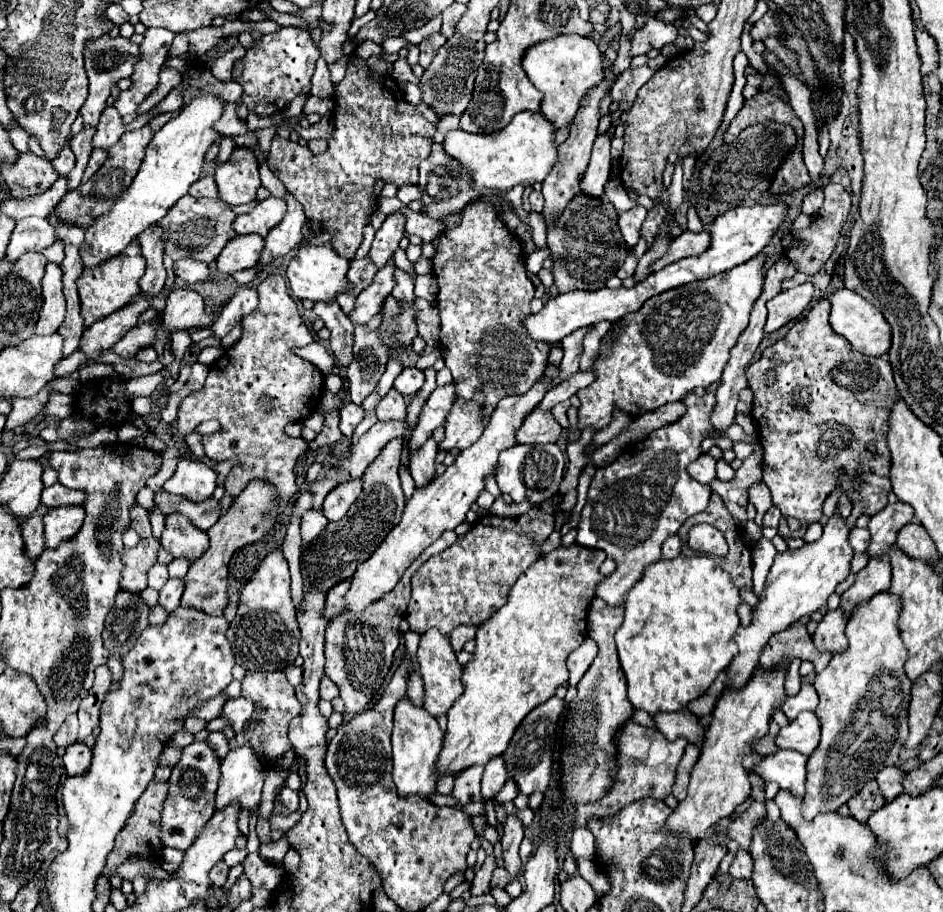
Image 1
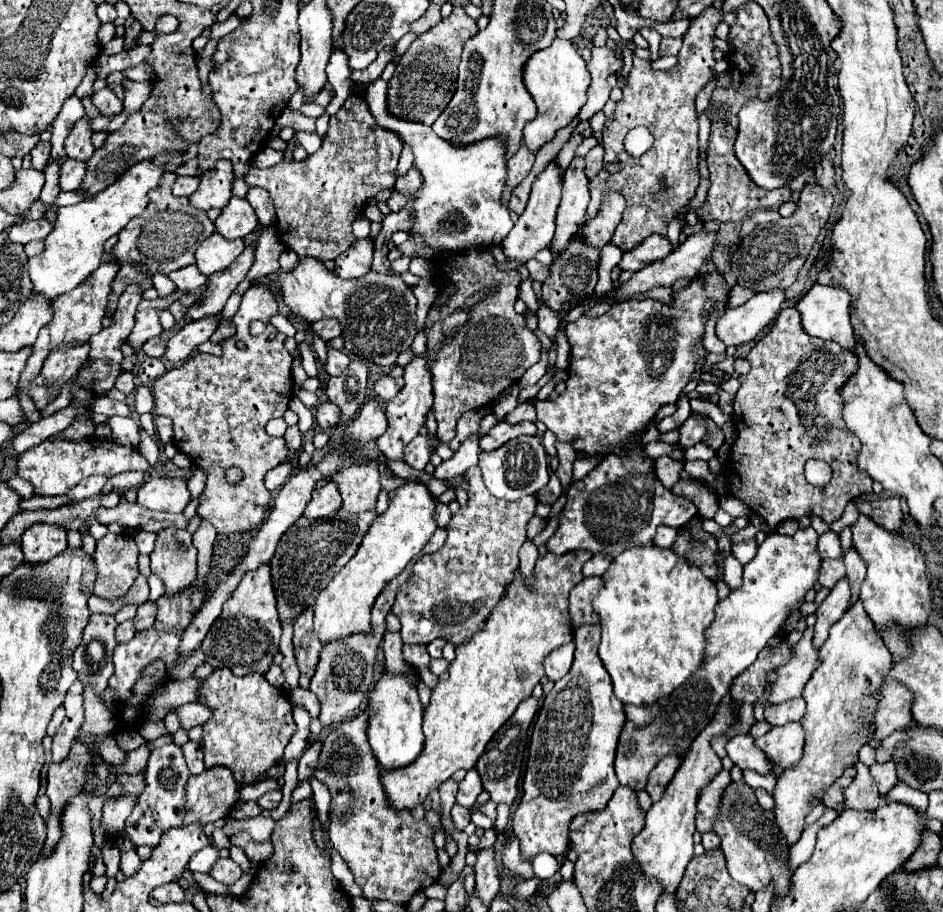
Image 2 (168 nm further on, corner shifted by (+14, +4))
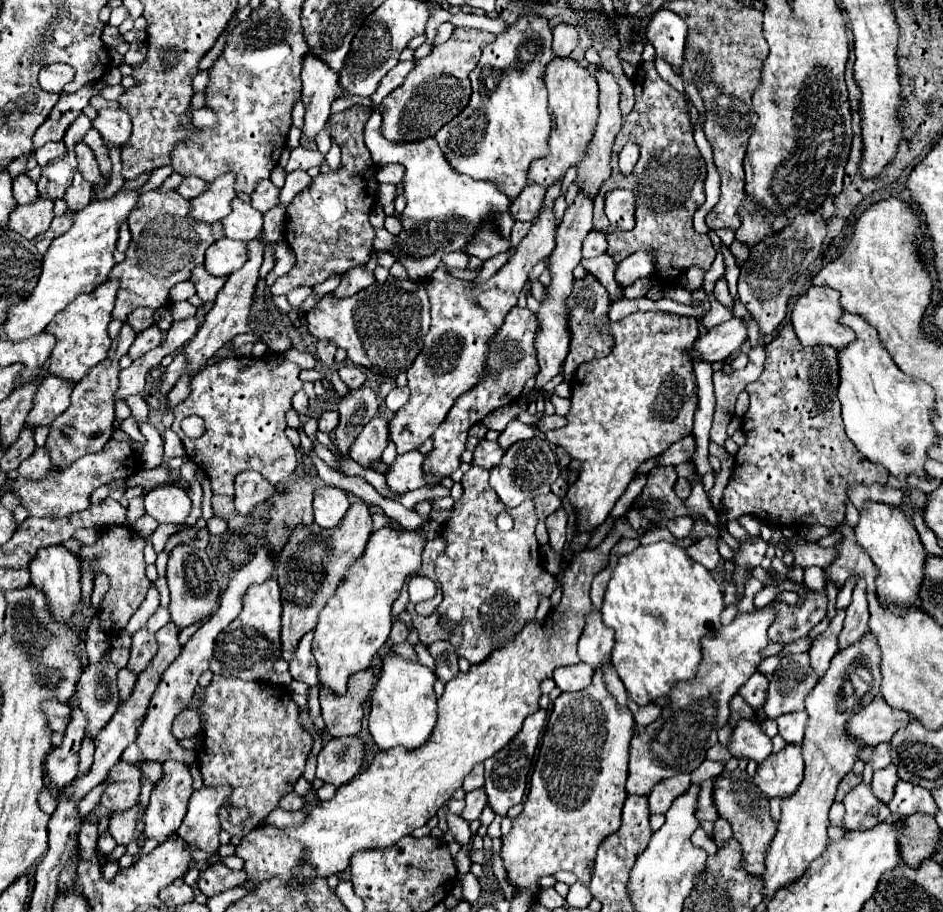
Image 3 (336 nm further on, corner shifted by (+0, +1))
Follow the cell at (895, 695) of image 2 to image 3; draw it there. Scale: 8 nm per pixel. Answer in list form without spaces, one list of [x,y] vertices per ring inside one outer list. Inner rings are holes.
[[[880,695],[872,699],[862,711],[854,713],[846,723],[848,739],[862,743],[864,747],[888,741],[894,731],[908,723],[908,713],[890,707]]]

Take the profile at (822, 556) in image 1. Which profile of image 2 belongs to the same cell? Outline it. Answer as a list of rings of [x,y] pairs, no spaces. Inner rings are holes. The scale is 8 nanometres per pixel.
[[[812,526],[800,528],[794,536],[784,536],[784,534],[766,536],[766,540],[758,546],[758,554],[744,566],[744,584],[732,590],[730,596],[726,600],[720,600],[716,606],[716,618],[708,626],[708,644],[706,644],[708,656],[704,658],[702,668],[698,668],[686,684],[682,684],[680,688],[676,688],[676,692],[672,692],[670,702],[664,708],[664,716],[654,718],[654,722],[648,724],[646,728],[636,728],[632,722],[624,724],[620,734],[620,744],[616,750],[616,776],[622,786],[630,786],[636,792],[644,790],[648,774],[658,764],[660,758],[664,758],[666,754],[684,756],[694,736],[700,734],[700,730],[712,720],[714,710],[722,702],[722,698],[728,694],[732,680],[740,676],[756,660],[758,652],[768,644],[772,636],[780,632],[784,620],[796,610],[796,604],[802,602],[806,592],[814,588],[814,584],[818,582],[820,564],[822,564],[822,558],[818,554],[818,534]]]

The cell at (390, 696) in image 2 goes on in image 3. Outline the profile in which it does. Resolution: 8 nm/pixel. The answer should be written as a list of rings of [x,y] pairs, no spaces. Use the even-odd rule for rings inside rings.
[[[388,653],[382,657],[380,677],[372,691],[372,707],[368,715],[368,729],[378,749],[392,749],[404,745],[408,749],[422,747],[436,725],[436,697],[434,697],[436,675],[418,661]]]

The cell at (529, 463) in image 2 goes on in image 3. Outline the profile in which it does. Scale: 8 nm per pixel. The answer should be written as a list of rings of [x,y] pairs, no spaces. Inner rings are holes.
[[[534,435],[532,439],[518,441],[510,449],[506,449],[502,461],[490,471],[490,487],[506,507],[518,507],[524,501],[550,493],[550,485],[558,479],[558,475],[560,469],[552,445],[544,437]]]

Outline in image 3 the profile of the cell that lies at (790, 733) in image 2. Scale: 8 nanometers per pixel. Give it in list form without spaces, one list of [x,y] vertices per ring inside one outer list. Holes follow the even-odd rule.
[[[786,745],[782,751],[768,755],[768,759],[758,765],[754,785],[762,791],[766,799],[786,799],[798,789],[798,785],[802,783],[802,775],[802,747]]]

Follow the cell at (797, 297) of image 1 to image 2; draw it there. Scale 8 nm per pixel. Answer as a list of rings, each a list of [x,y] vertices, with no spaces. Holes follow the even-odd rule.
[[[774,288],[770,292],[754,294],[738,308],[728,308],[724,320],[718,320],[716,334],[726,346],[738,346],[758,336],[762,328],[772,324],[786,300],[784,290]]]

